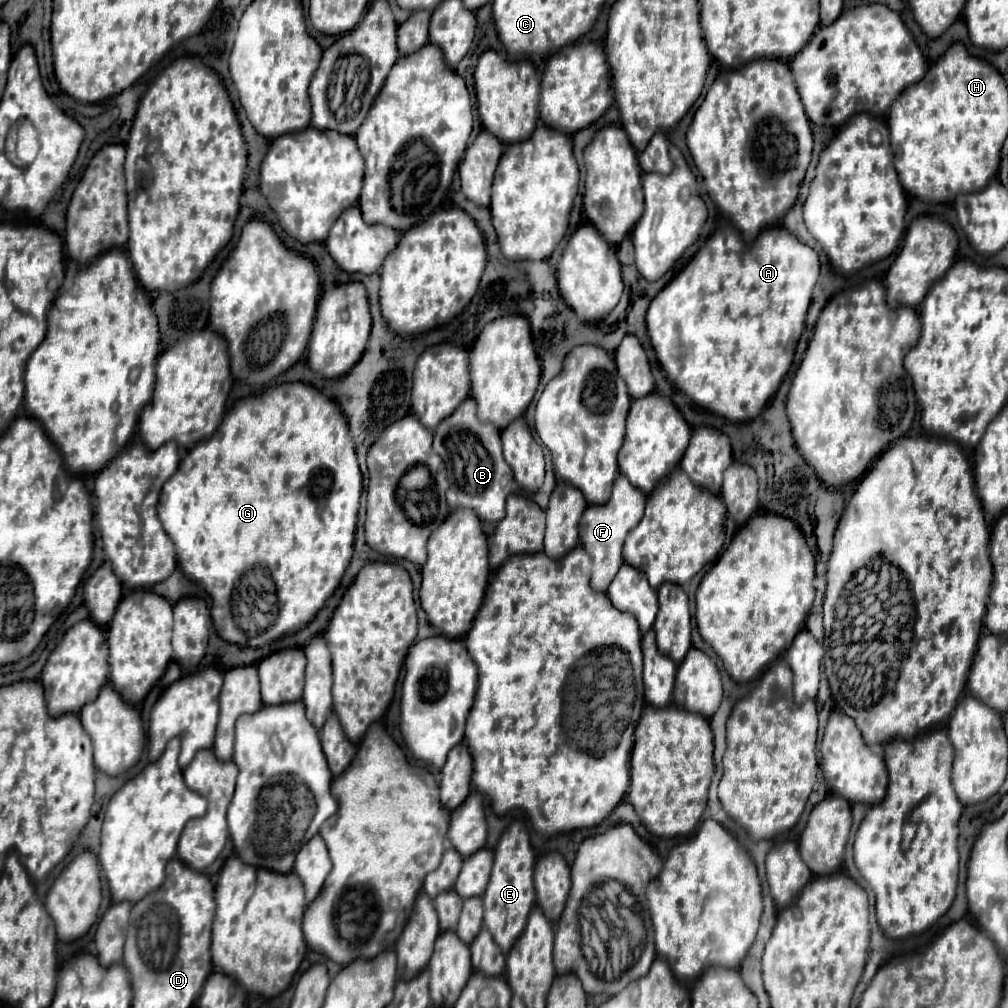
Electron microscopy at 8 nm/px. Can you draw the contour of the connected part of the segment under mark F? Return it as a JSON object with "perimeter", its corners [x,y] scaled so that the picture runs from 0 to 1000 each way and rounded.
{"perimeter":[[[614,471],[608,481],[608,491],[602,497],[602,501],[584,501],[582,509],[578,509],[578,517],[574,519],[574,535],[576,535],[578,545],[588,555],[586,582],[590,586],[600,588],[604,578],[612,570],[614,563],[618,561],[616,543],[618,543],[620,531],[624,529],[624,525],[628,525],[636,517],[640,497],[642,497],[642,493],[638,493],[638,489],[634,489],[634,485],[626,485],[626,481],[622,481],[622,473]]]}

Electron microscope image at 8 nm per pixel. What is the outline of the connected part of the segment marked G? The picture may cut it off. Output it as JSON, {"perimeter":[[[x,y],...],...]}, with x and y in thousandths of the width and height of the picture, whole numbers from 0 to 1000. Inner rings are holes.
{"perimeter":[[[285,380],[237,398],[205,438],[197,438],[197,441],[188,445],[176,469],[162,481],[156,507],[166,531],[172,539],[176,537],[180,566],[186,574],[199,578],[209,592],[209,614],[215,630],[225,638],[255,644],[281,630],[299,626],[336,582],[350,551],[358,485],[352,441],[334,400],[309,382]],[[241,557],[261,561],[269,568],[269,584],[265,584],[257,566],[241,568],[241,564],[249,564]],[[271,578],[277,596],[273,596]],[[261,628],[263,638],[257,634]]]}

